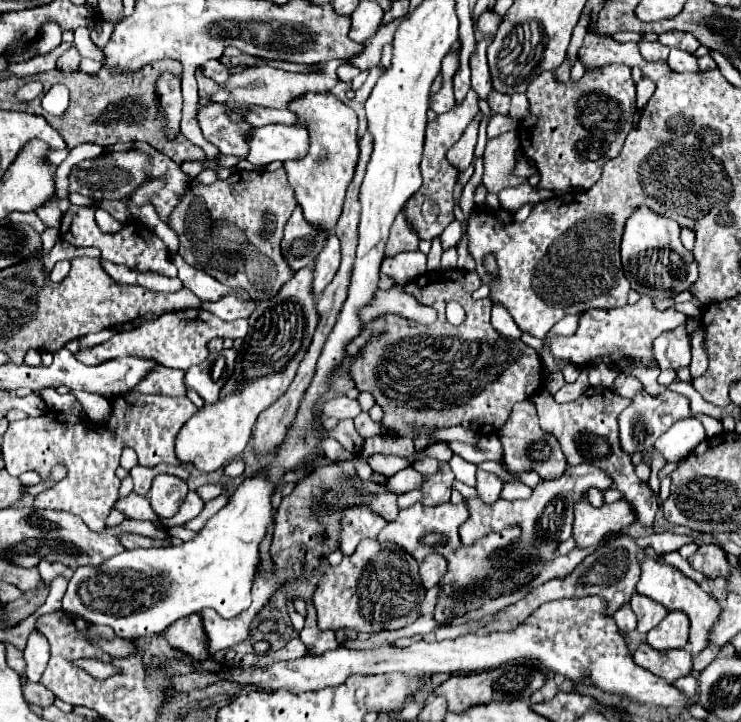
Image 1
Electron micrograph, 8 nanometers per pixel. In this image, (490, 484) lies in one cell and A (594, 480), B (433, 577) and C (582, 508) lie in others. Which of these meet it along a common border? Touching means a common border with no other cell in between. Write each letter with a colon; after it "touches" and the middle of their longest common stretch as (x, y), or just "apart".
A: touches (486, 502)
B: apart
C: apart

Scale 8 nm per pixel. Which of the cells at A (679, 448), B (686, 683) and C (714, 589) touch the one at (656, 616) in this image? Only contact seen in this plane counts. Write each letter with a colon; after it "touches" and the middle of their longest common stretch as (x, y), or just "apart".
A: apart
B: apart
C: apart

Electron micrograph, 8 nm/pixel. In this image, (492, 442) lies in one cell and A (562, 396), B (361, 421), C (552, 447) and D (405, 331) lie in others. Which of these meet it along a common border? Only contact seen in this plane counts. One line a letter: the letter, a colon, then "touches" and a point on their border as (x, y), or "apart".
A: apart
B: apart
C: touches (500, 445)
D: touches (487, 434)

